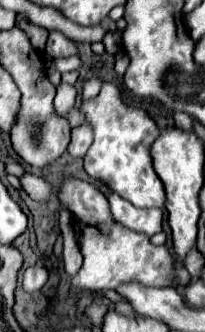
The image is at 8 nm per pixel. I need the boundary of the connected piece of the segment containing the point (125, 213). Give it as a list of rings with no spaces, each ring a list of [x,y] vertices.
[[[112,193],[108,197],[110,201],[110,211],[112,211],[112,217],[132,229],[132,231],[138,231],[138,233],[144,233],[148,237],[152,237],[154,233],[160,233],[162,231],[162,211],[160,209],[140,209],[140,207],[134,207],[130,201],[122,199],[118,193]]]

